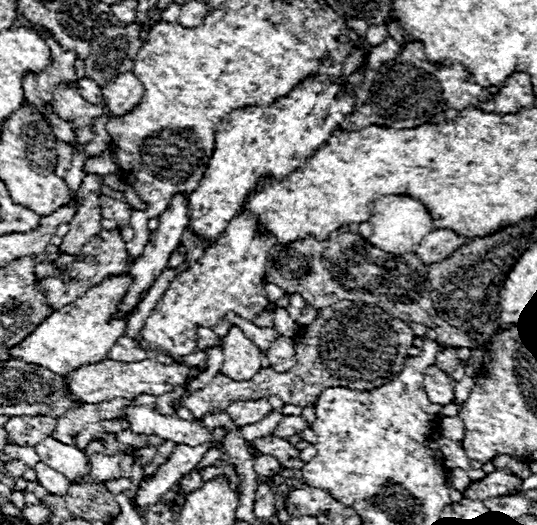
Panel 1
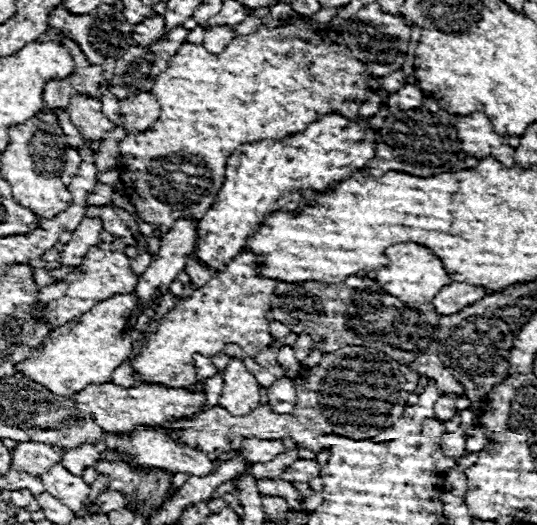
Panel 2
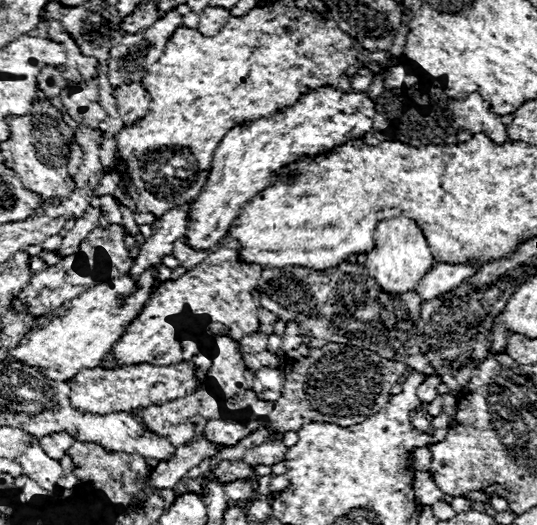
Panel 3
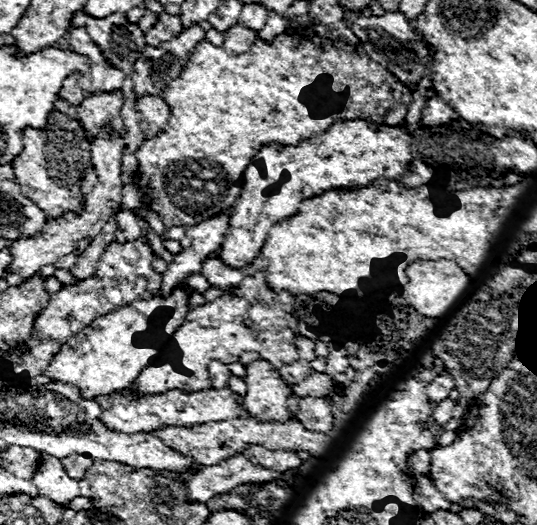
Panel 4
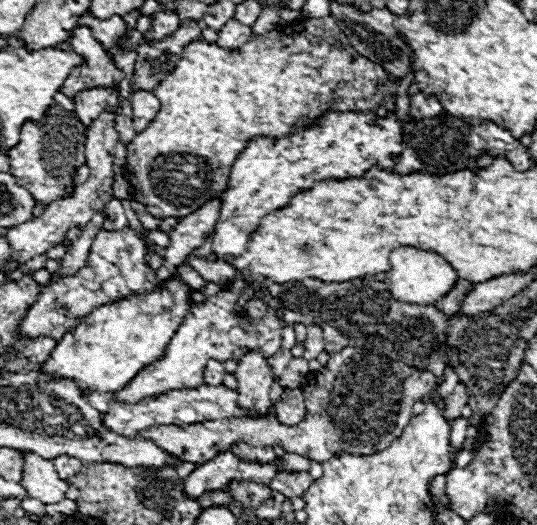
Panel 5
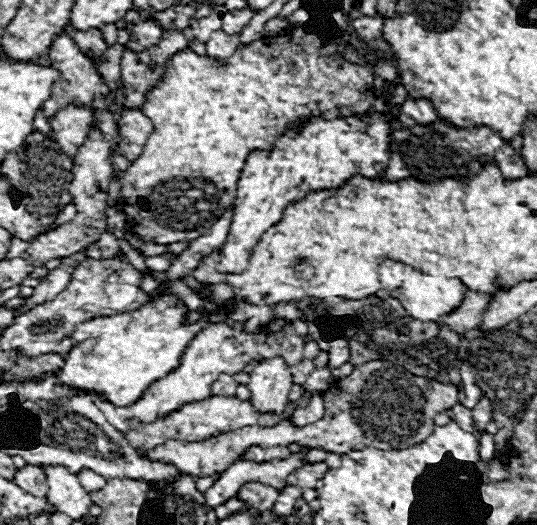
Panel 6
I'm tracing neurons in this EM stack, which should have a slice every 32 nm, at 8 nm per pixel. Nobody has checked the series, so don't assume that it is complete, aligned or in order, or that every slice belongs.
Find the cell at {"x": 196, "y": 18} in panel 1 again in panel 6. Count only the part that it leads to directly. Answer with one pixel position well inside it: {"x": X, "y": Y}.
{"x": 221, "y": 45}

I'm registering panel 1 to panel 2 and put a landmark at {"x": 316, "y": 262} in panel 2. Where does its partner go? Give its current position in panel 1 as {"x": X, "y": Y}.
{"x": 300, "y": 223}

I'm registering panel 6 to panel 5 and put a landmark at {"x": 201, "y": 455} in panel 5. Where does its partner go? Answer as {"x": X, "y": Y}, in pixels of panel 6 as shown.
{"x": 216, "y": 469}

